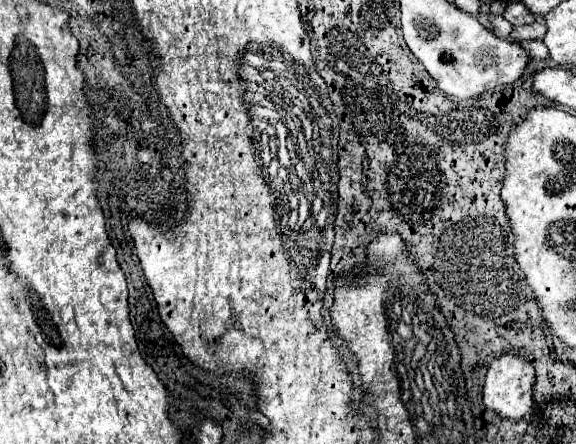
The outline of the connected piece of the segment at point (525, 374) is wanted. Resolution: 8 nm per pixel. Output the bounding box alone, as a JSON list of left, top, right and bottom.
[483,355,535,419]

